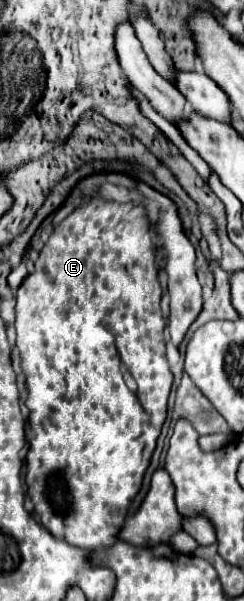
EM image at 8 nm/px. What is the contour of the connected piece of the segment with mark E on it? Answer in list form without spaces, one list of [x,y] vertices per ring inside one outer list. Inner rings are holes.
[[[88,200],[82,206],[76,206],[74,212],[70,212],[52,232],[52,236],[46,240],[38,260],[34,262],[34,270],[24,278],[24,282],[18,288],[18,304],[16,304],[16,346],[22,352],[22,368],[26,372],[26,384],[28,384],[28,398],[26,406],[30,410],[30,428],[34,430],[34,440],[30,442],[30,450],[26,456],[28,464],[28,474],[26,474],[26,486],[28,486],[28,496],[34,502],[34,512],[40,516],[40,522],[56,536],[62,538],[64,542],[84,548],[84,550],[100,550],[108,548],[116,542],[118,530],[126,518],[128,506],[136,492],[140,490],[142,476],[150,464],[151,457],[156,448],[157,439],[161,434],[162,426],[166,420],[166,402],[168,394],[172,388],[172,372],[166,360],[166,342],[164,342],[164,318],[160,310],[160,298],[162,298],[162,286],[158,282],[158,272],[156,272],[156,254],[154,254],[154,244],[150,236],[150,222],[146,218],[146,212],[142,206],[136,206],[132,202],[120,204],[112,200]],[[128,366],[130,374],[134,376],[138,390],[136,398],[128,390],[122,378],[122,368]]]

